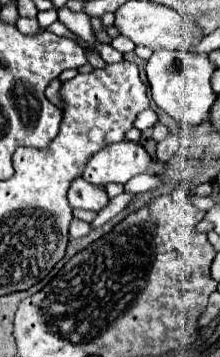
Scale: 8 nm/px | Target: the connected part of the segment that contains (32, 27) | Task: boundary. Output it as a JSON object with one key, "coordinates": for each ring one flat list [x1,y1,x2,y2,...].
{"coordinates":[[20,17,20,19,18,19,16,27,18,27,24,35,36,35,38,31,42,31,42,27,38,25,38,21,36,21,36,19,24,19,24,17]]}

